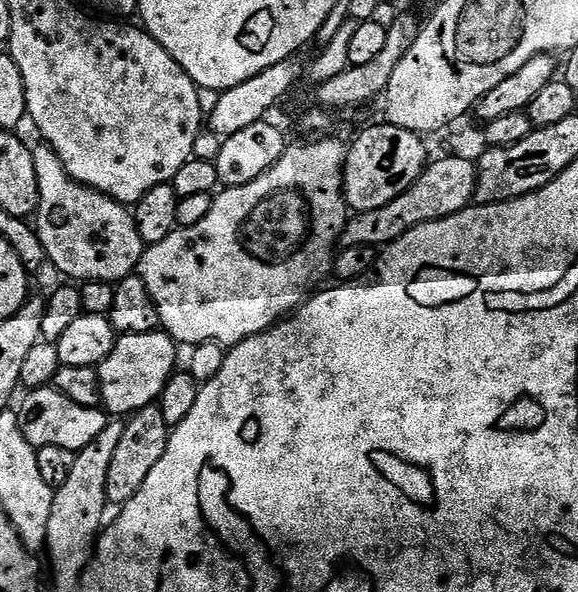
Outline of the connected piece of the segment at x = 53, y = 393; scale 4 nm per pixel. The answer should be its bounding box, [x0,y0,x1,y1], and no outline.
[18,387,109,451]

